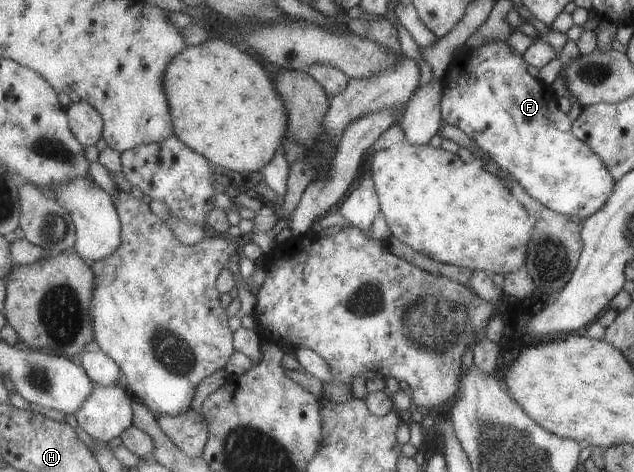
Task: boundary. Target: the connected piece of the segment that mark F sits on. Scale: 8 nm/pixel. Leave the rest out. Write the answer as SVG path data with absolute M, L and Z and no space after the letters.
M490 40L486 44L482 44L479 49L474 50L469 47L463 47L454 53L448 66L446 67L445 74L440 80L442 89L442 98L439 102L439 112L441 114L441 122L446 122L462 130L466 136L469 136L473 142L482 150L500 169L505 170L510 177L512 177L524 190L530 198L538 200L542 206L546 206L548 210L557 212L566 216L575 216L581 220L586 219L590 214L594 214L598 208L602 208L602 204L608 200L612 188L614 188L614 181L610 178L610 174L606 172L604 164L598 160L598 156L586 146L583 142L580 142L571 133L570 118L566 113L562 113L558 109L557 97L555 96L552 88L543 83L539 78L532 77L528 73L527 64L524 62L522 55L518 52L514 52L506 41L500 42L500 40Z

